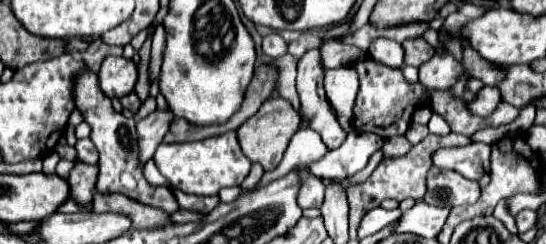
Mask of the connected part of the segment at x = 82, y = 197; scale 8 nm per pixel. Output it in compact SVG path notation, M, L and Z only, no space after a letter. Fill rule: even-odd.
M78 162L68 176L70 198L76 204L80 204L82 208L86 208L92 202L96 178L98 178L98 166L90 166L90 164L84 164L84 162Z

